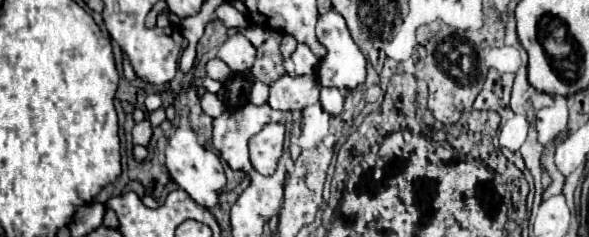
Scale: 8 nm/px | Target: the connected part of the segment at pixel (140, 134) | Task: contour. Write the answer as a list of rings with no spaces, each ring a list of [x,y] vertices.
[[[144,119],[144,121],[134,125],[134,129],[132,129],[132,141],[134,141],[134,145],[148,145],[150,137],[152,137],[152,127],[150,127],[148,119]]]

